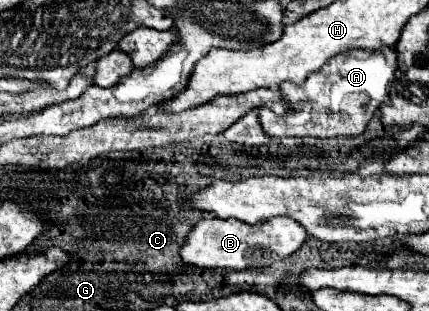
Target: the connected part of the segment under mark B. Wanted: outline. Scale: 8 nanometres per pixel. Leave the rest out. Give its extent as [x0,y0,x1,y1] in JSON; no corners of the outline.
[180,217,308,269]

